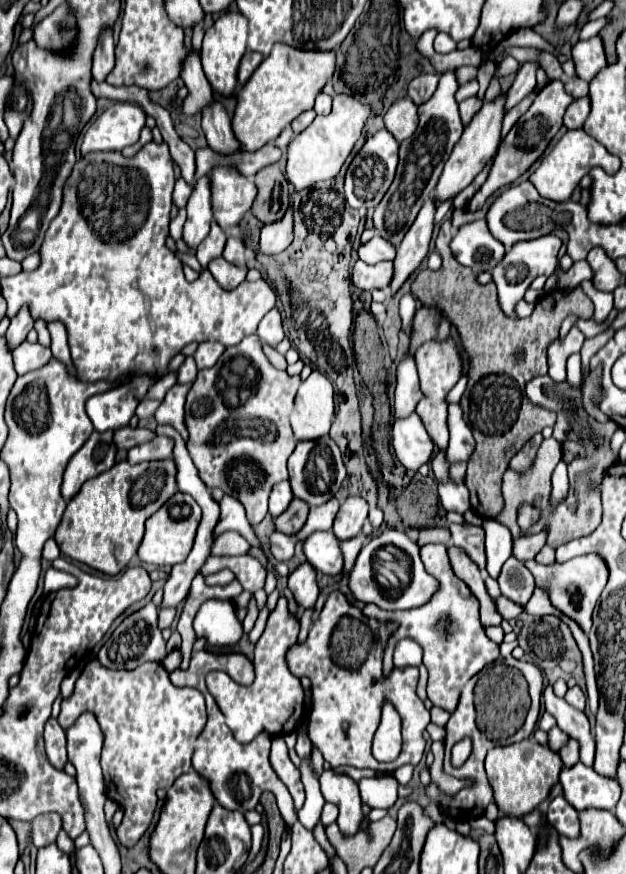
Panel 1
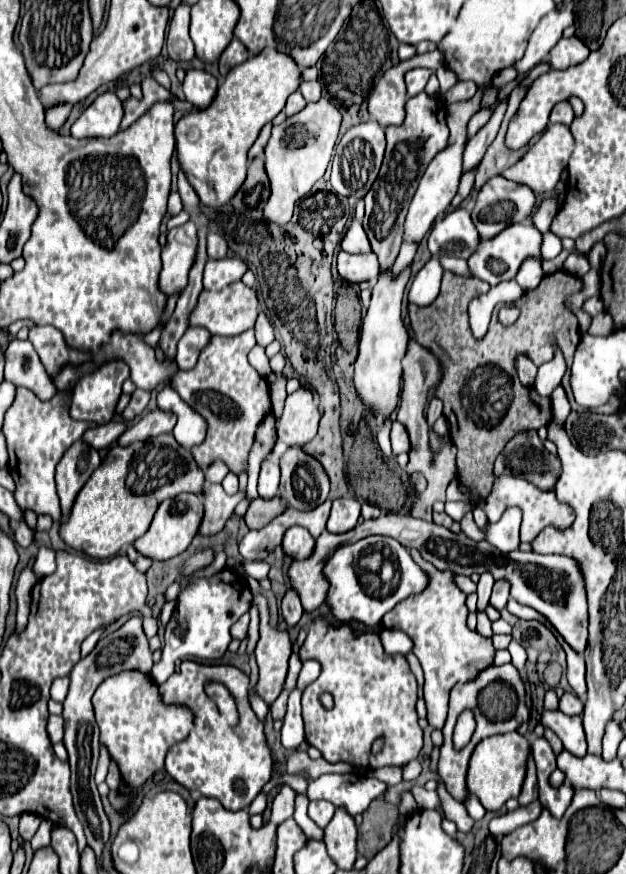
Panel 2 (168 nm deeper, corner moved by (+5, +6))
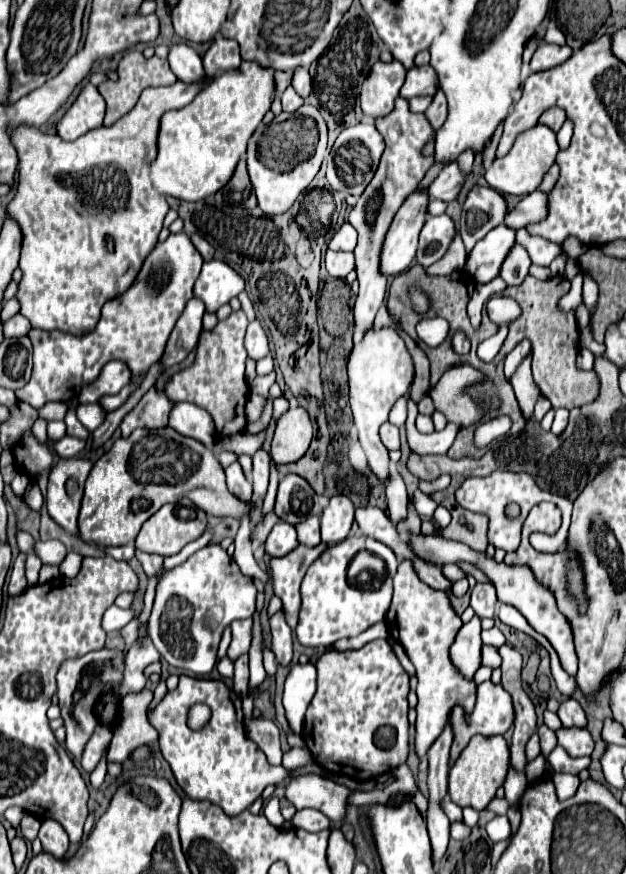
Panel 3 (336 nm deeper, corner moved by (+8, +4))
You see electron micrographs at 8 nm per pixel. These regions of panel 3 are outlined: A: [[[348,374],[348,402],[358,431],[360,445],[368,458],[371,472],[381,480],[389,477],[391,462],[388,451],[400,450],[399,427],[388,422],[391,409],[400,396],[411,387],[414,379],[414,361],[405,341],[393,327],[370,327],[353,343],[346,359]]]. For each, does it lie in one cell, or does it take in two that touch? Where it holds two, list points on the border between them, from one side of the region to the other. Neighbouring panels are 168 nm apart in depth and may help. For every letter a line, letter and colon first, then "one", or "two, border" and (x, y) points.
A: two, border (387, 421), (379, 428), (379, 437), (382, 444), (388, 450)

